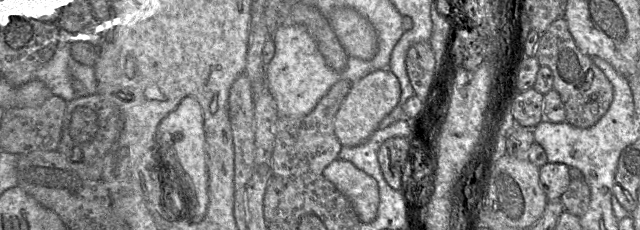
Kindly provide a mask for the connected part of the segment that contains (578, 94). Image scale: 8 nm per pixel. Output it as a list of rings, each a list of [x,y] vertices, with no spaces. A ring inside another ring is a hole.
[[[564,17],[553,21],[540,35],[534,57],[540,66],[547,66],[552,71],[553,89],[564,104],[567,123],[577,128],[590,128],[606,114],[613,100],[613,86],[590,56],[577,47]]]

